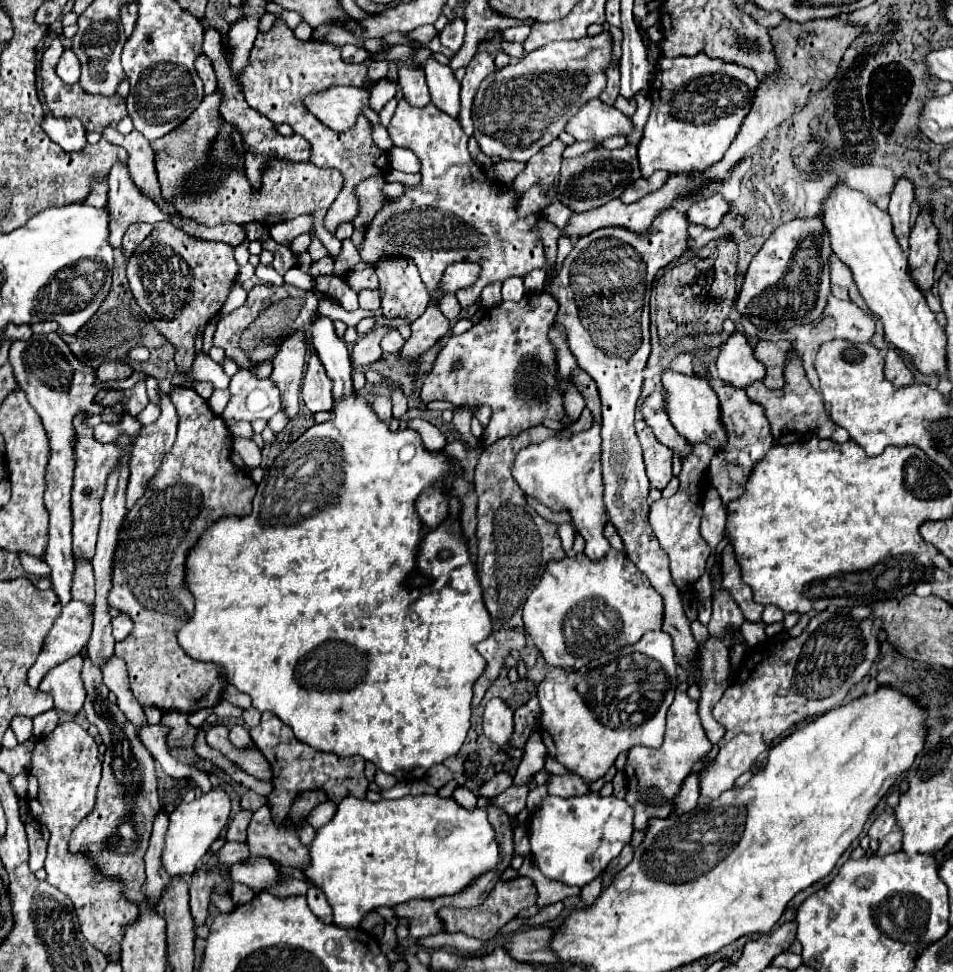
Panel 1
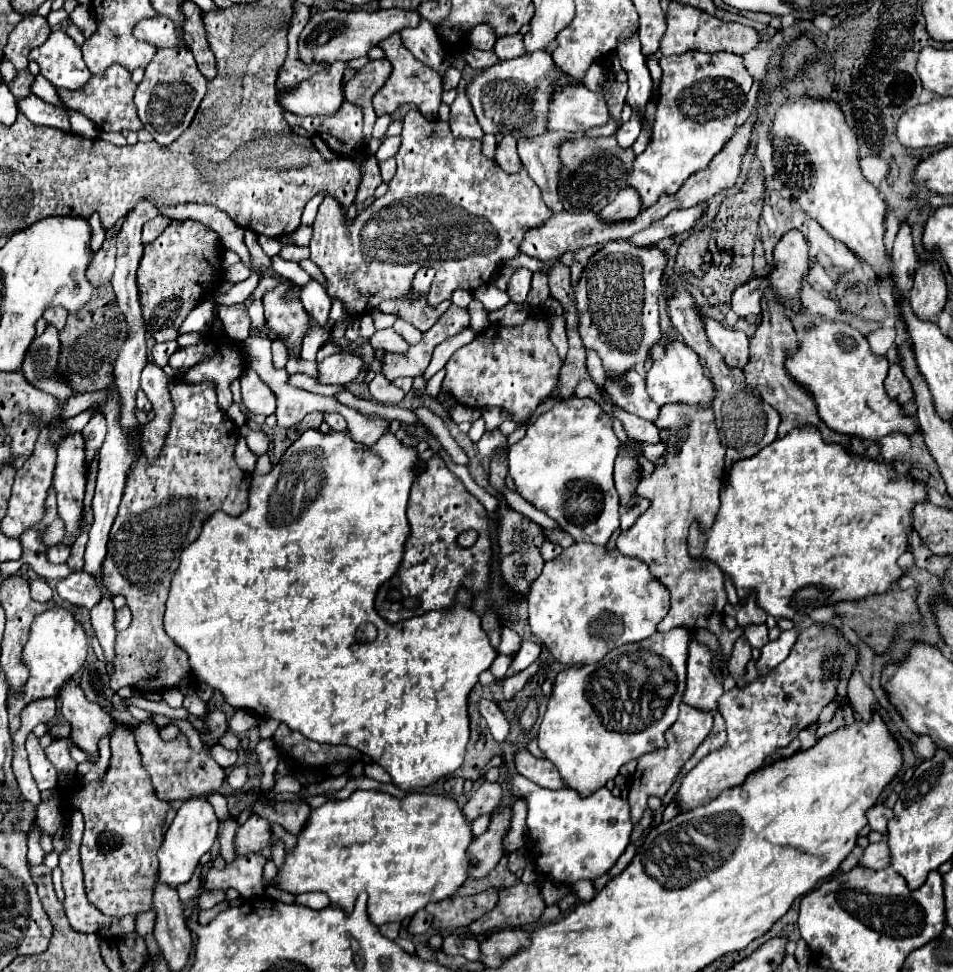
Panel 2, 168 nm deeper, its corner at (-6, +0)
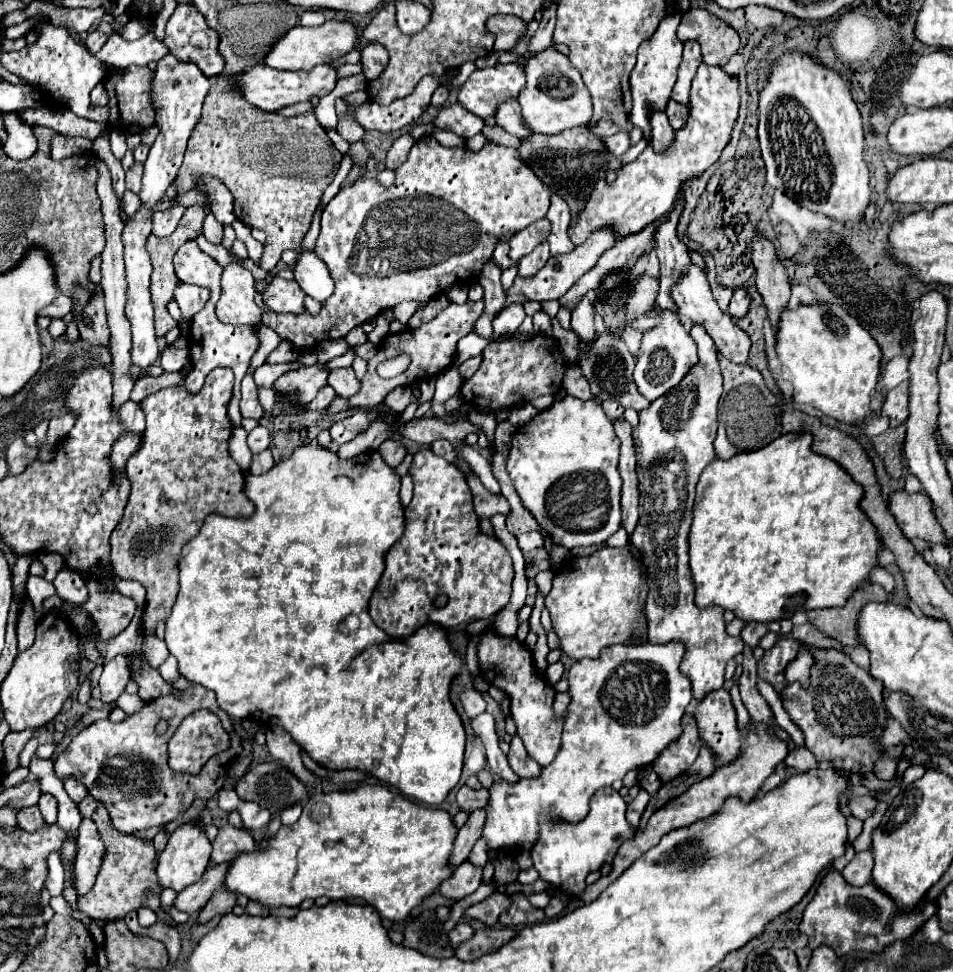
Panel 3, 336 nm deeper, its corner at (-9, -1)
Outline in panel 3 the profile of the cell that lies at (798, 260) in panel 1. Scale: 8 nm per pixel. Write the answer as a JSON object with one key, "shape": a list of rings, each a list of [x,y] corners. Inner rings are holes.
{"shape":[[[736,289],[732,299],[730,299],[730,307],[728,307],[728,313],[730,317],[744,317],[748,313],[748,307],[750,307],[750,297],[746,291],[740,291]]]}

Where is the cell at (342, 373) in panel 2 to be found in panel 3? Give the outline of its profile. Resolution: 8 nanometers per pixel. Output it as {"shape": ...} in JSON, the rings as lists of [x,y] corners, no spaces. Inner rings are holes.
{"shape":[[[318,365],[312,367],[300,367],[296,371],[288,371],[280,375],[274,383],[276,395],[296,395],[296,405],[310,403],[320,387],[326,385],[328,371],[320,369]]]}

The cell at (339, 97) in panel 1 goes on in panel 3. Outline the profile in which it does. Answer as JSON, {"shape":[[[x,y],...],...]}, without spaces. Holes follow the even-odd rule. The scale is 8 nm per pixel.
{"shape":[[[328,65],[314,67],[310,71],[276,71],[272,67],[246,67],[232,79],[232,87],[240,91],[240,95],[254,107],[262,111],[278,111],[280,107],[288,107],[300,101],[312,101],[312,97],[328,95],[336,85],[336,71]]]}

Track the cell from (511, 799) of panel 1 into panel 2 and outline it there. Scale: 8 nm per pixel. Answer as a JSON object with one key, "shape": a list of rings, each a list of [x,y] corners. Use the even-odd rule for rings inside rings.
{"shape":[[[503,806],[501,810],[493,812],[487,832],[481,834],[471,844],[471,854],[479,862],[477,870],[473,870],[473,874],[471,874],[473,878],[487,876],[497,866],[497,862],[501,860],[501,856],[503,856],[503,838],[509,832],[511,816],[513,816],[513,808],[511,806]]]}

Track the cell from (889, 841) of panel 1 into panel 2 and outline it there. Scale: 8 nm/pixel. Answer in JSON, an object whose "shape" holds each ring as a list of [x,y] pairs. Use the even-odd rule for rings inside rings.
{"shape":[[[881,840],[877,844],[869,844],[869,848],[865,848],[865,854],[861,858],[861,864],[869,866],[873,870],[887,868],[891,864],[891,852],[889,852],[887,840]]]}

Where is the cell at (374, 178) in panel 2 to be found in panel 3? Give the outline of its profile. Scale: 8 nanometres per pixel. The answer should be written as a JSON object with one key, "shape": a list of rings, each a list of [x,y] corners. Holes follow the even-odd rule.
{"shape":[[[408,134],[402,135],[394,141],[386,157],[386,166],[389,169],[396,170],[406,160],[406,157],[415,143]]]}

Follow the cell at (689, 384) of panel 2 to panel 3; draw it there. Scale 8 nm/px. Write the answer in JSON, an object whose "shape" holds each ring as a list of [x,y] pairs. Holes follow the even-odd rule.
{"shape":[[[662,311],[656,325],[644,331],[634,367],[634,383],[648,401],[654,401],[670,387],[680,383],[680,379],[690,371],[690,367],[696,365],[696,357],[696,343],[680,323],[680,317],[674,311]]]}

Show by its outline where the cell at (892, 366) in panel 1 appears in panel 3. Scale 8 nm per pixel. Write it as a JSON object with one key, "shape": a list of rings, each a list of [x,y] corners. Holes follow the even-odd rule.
{"shape":[[[908,381],[890,389],[882,405],[882,415],[890,419],[890,427],[900,427],[908,419]]]}

